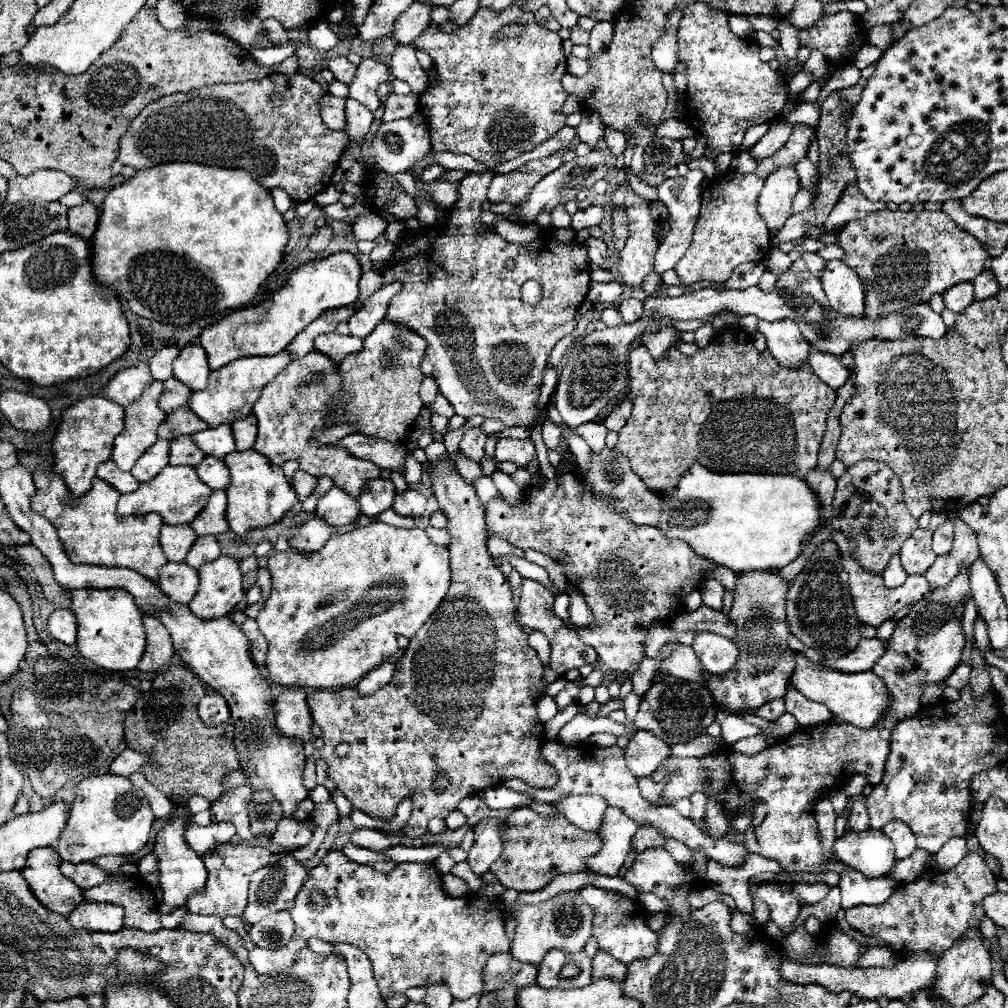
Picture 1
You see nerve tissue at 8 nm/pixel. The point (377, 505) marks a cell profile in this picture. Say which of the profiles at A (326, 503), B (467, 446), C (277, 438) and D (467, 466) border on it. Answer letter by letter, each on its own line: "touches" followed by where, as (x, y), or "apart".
A: touches (359, 506)
B: apart
C: touches (364, 482)
D: apart

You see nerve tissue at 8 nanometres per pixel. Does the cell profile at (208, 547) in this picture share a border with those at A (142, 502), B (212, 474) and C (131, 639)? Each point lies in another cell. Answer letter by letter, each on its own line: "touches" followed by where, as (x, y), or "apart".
A: apart
B: apart
C: apart

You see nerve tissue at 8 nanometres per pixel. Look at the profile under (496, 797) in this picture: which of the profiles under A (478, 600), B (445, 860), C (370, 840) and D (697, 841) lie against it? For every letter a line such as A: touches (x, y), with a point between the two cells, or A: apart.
A: touches (492, 786)
B: apart
C: apart
D: touches (519, 791)

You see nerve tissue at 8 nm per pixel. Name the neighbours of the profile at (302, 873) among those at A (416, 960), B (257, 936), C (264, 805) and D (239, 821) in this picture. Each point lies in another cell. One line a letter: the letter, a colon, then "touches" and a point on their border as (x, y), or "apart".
A: touches (299, 890)
B: touches (269, 913)
C: apart
D: apart

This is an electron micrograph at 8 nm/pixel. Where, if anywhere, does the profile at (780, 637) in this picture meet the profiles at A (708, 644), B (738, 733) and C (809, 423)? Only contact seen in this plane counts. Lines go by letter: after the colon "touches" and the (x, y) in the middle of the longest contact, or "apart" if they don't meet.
A: touches (733, 665)
B: touches (728, 709)
C: apart

